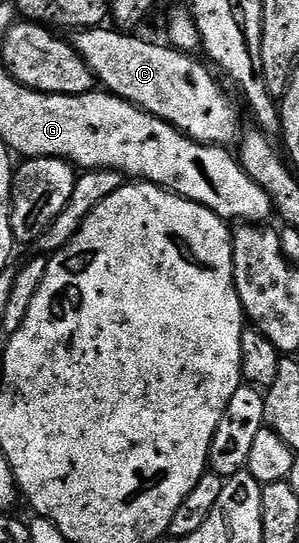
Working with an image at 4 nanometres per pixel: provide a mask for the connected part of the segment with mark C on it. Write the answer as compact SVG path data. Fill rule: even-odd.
M112 26L99 28L82 28L73 31L70 36L72 49L86 62L93 77L100 80L105 89L113 96L121 96L126 102L138 106L144 112L162 118L172 124L180 132L185 132L192 140L200 144L218 144L232 146L237 143L236 112L228 101L226 93L220 89L218 81L212 77L213 69L207 63L199 64L195 55L181 52L179 48L164 44L151 44L148 40L139 40L136 34L129 34L124 30L117 30Z

